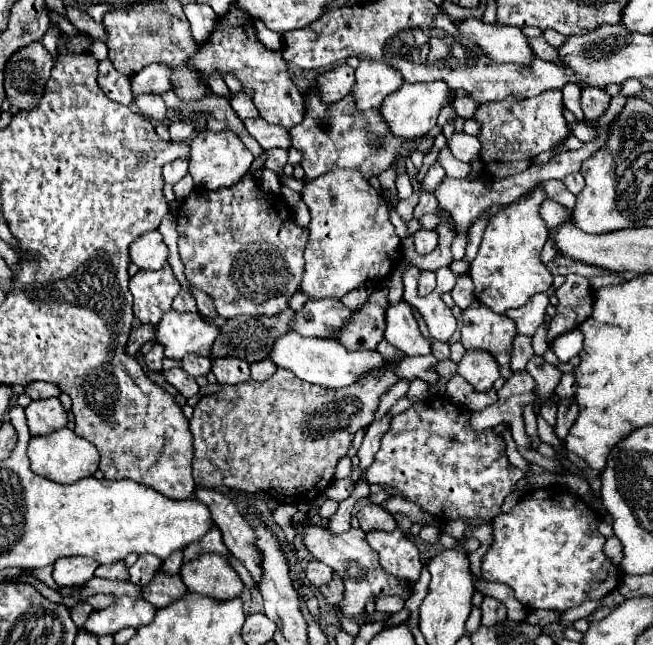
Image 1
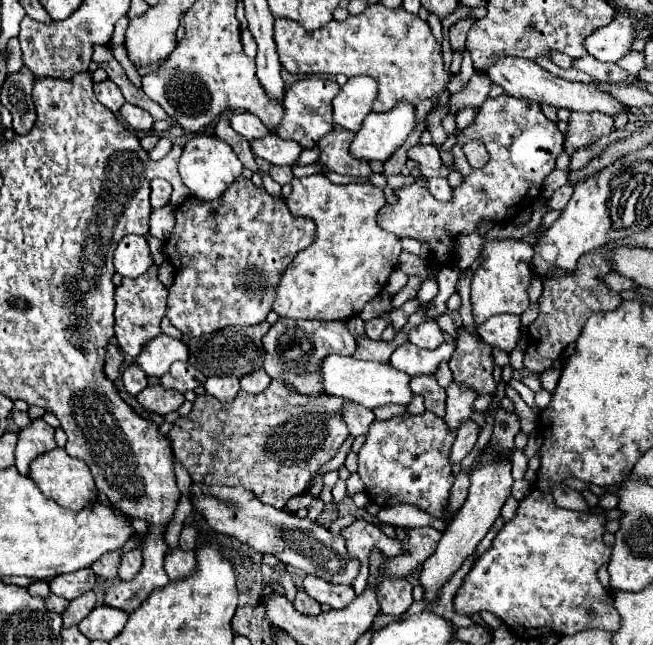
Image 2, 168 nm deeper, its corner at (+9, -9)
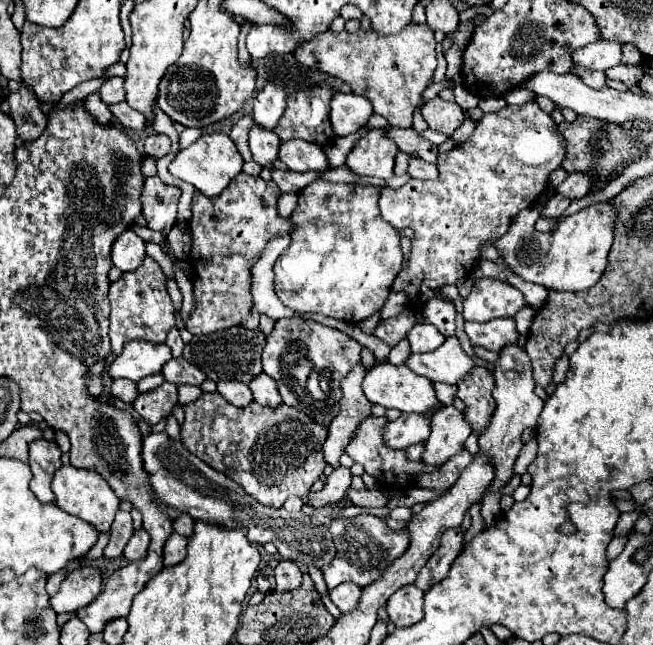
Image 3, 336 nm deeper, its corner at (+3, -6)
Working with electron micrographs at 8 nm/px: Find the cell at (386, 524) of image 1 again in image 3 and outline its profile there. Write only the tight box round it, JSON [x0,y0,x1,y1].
[322,515,410,589]

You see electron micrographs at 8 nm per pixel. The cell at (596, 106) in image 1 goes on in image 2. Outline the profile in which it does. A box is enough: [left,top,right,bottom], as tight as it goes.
[564,112,614,154]

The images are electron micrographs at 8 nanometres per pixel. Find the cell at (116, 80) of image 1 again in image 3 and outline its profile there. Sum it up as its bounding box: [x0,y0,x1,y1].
[98,77,124,105]

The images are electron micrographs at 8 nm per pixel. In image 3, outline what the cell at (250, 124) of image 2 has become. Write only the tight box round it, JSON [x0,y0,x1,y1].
[250,125,280,167]

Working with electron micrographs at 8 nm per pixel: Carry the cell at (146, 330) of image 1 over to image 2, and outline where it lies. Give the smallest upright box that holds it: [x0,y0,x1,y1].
[106,342,124,380]

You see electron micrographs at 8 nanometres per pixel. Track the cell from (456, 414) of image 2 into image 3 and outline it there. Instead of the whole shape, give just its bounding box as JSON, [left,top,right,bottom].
[422,405,470,467]

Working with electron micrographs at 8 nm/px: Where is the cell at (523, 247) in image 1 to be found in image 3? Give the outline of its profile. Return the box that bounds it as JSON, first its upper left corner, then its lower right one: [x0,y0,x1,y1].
[464,279,524,323]

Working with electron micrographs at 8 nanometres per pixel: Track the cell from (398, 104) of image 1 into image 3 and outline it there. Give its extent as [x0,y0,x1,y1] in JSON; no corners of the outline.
[346,129,398,179]

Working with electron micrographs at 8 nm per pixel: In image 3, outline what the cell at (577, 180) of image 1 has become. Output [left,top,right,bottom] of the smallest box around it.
[542,193,570,219]

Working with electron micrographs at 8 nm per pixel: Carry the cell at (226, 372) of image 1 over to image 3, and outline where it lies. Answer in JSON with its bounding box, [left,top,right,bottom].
[218,381,252,407]

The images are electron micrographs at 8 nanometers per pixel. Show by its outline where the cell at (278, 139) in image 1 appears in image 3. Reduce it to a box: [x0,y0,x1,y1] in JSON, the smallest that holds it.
[278,139,330,173]

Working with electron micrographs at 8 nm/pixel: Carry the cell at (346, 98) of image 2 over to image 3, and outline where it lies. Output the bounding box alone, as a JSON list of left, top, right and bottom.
[330,93,372,135]

